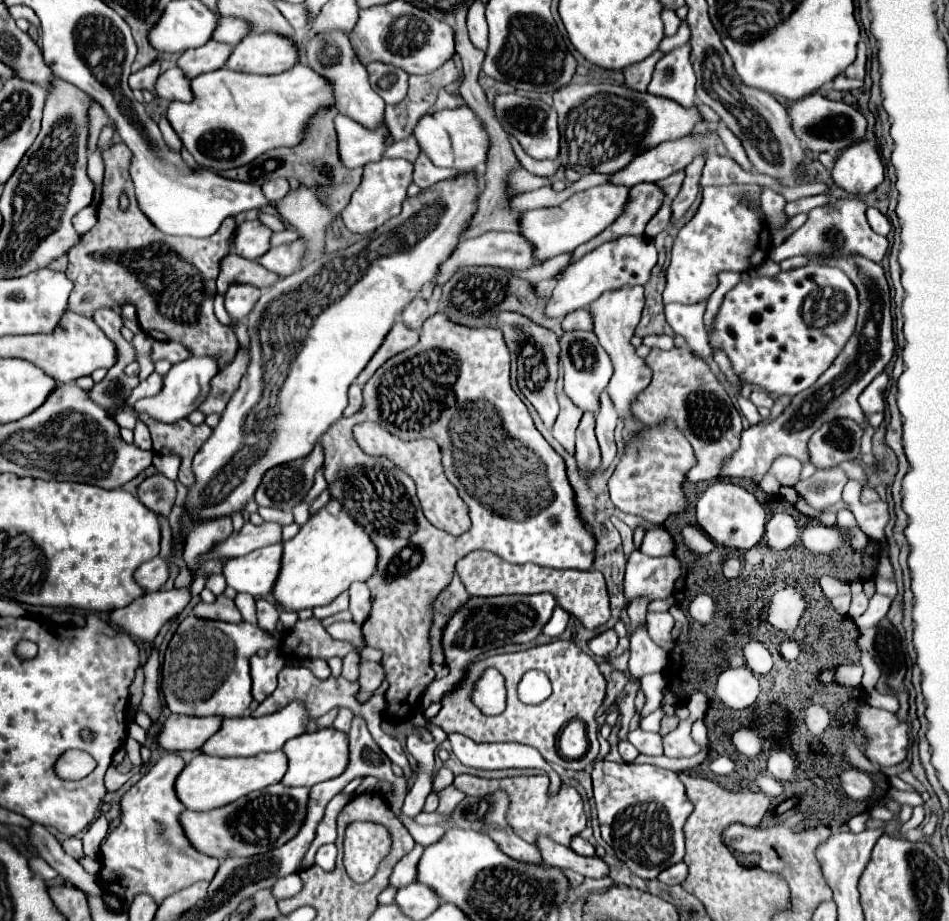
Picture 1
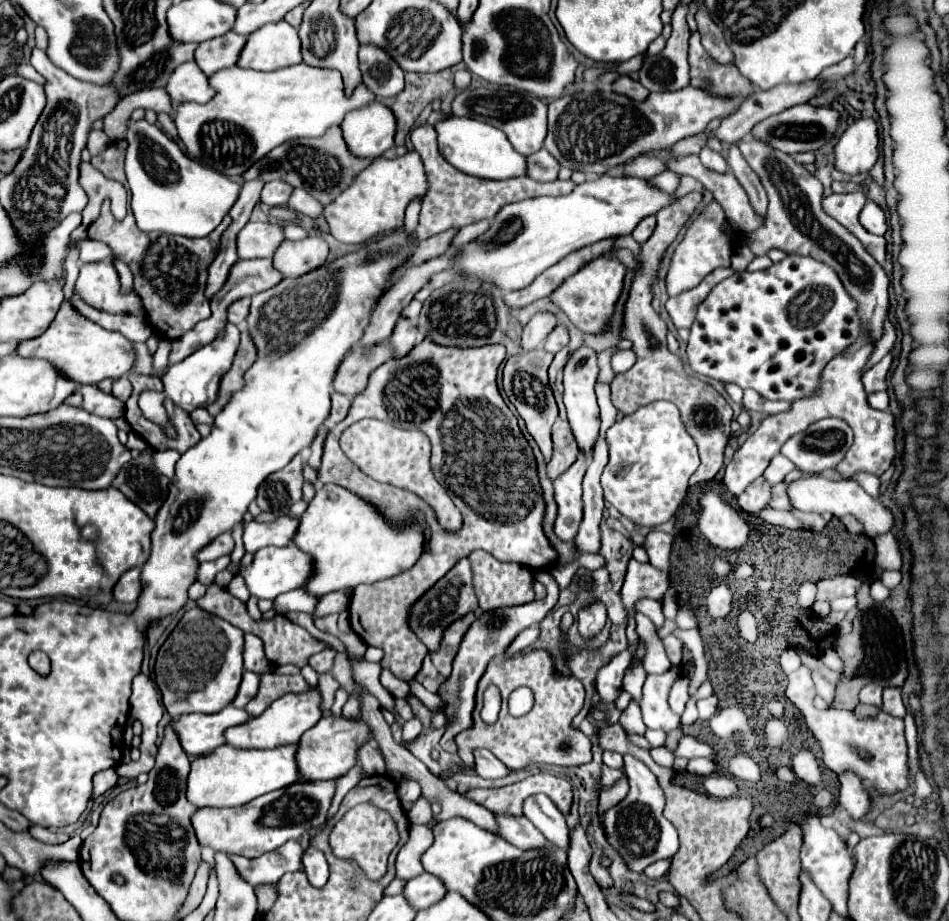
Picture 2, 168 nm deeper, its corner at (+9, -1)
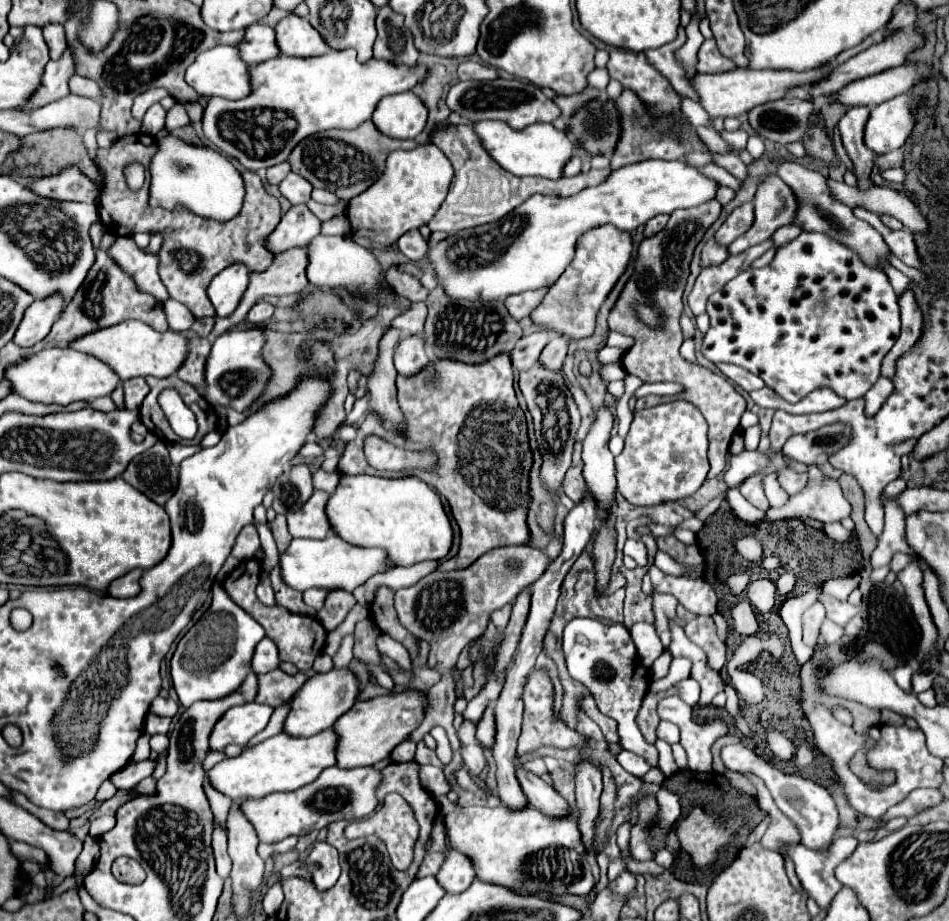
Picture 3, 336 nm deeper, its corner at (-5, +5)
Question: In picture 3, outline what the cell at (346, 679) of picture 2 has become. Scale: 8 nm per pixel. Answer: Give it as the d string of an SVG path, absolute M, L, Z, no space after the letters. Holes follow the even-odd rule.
M362 620L356 624L356 644L354 644L354 658L362 660L366 666L380 664L380 654L376 650L376 638L380 636L378 626L372 620Z

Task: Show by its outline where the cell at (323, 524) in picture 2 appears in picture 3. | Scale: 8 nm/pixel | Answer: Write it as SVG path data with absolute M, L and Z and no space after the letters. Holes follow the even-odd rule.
M342 476L326 504L326 516L332 532L342 540L360 548L384 548L394 566L442 560L452 544L452 526L438 494L414 476Z

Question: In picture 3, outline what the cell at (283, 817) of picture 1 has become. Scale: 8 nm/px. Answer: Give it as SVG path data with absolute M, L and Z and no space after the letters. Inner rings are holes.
M330 766L318 776L318 780L294 792L278 792L258 800L244 800L240 804L240 812L254 826L260 842L276 844L288 836L304 836L312 830L322 830L336 820L368 816L378 804L374 796L378 780L380 772L374 768L342 770L338 766Z

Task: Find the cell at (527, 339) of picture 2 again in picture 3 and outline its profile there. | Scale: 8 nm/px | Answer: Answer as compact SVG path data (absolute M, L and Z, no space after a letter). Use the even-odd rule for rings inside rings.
M536 330L528 336L522 336L518 340L518 344L514 346L514 350L510 352L512 358L512 366L520 372L520 370L528 370L530 366L534 366L544 350L544 346L550 342L550 330Z

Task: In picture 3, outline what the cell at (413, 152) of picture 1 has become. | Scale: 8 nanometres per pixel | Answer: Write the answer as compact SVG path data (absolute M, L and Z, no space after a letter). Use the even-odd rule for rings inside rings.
M366 120L354 130L326 130L302 140L288 156L290 168L304 176L314 188L334 192L340 200L350 200L364 192L384 172L384 162L394 150L414 150L414 140L394 140L382 136L376 126Z

